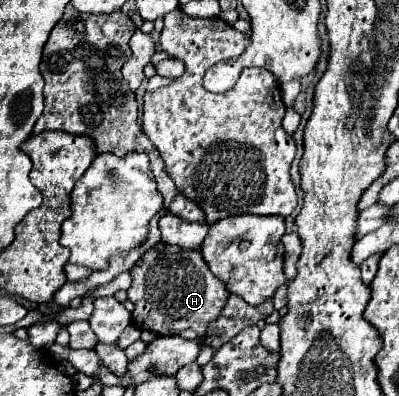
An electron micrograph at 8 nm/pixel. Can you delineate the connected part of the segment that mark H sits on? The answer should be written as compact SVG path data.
M166 246L164 254L146 254L144 260L130 270L130 274L132 286L128 288L128 300L134 304L132 322L138 330L146 328L160 336L192 328L202 338L208 326L220 318L230 296L226 286L214 278L198 250Z

